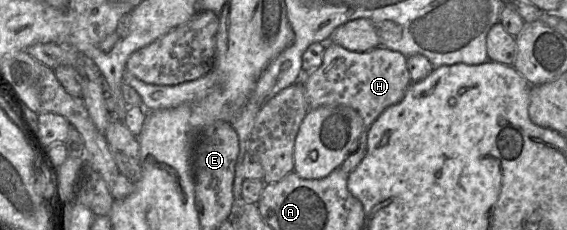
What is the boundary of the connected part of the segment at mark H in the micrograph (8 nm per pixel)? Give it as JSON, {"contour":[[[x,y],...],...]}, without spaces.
{"contour":[[[327,42],[321,65],[302,78],[310,109],[345,105],[355,109],[368,129],[388,107],[400,102],[412,81],[407,58],[398,51],[376,47],[365,52],[351,51]]]}

